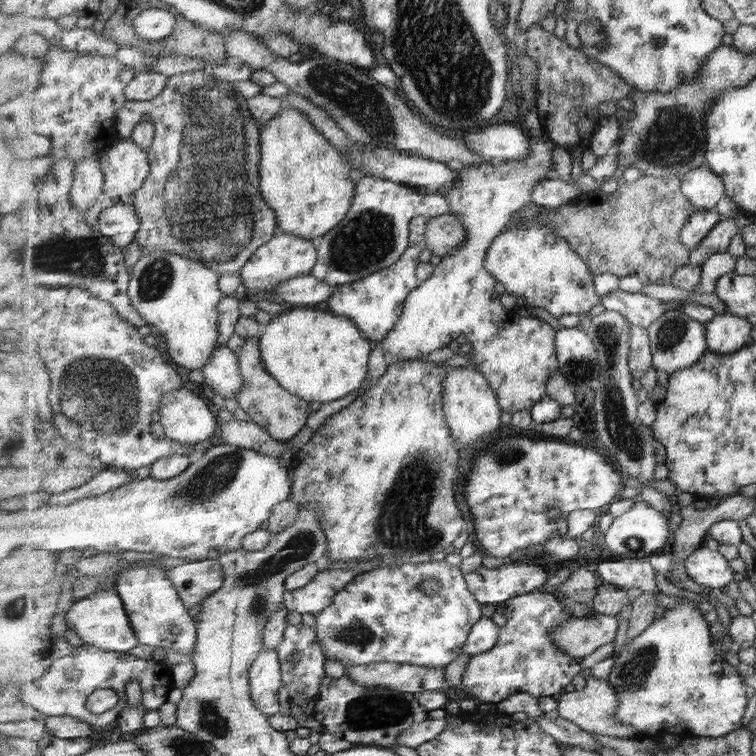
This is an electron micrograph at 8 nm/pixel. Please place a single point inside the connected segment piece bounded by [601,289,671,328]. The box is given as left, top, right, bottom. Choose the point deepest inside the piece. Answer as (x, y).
(639, 309)

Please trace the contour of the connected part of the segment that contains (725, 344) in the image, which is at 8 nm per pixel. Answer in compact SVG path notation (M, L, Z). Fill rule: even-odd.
M726 312L706 323L706 334L709 350L722 355L733 354L753 342L753 323Z

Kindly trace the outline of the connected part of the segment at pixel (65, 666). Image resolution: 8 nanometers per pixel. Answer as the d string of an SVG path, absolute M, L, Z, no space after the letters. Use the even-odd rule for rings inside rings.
M84 643L72 650L60 650L47 666L47 673L37 677L33 682L25 680L19 682L18 698L25 708L37 709L37 711L53 716L72 716L83 722L93 725L96 729L105 728L118 720L121 710L127 706L127 684L129 680L137 680L142 686L141 702L147 710L158 710L167 702L167 695L173 688L173 674L171 667L153 659L137 659L137 656L129 653L115 654L95 645ZM110 688L117 693L117 704L100 714L93 714L87 710L87 698L99 690Z

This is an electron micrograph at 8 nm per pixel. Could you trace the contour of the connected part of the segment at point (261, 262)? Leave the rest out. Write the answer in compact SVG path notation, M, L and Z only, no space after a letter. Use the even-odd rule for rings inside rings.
M277 233L268 243L258 248L256 255L245 263L239 273L241 278L240 292L258 297L259 294L270 294L275 285L301 275L311 275L318 262L317 240L305 239L293 233Z

